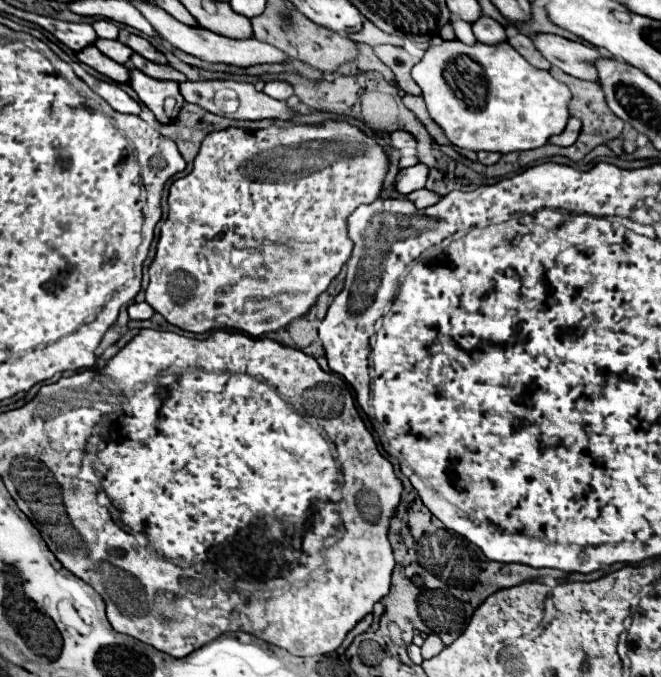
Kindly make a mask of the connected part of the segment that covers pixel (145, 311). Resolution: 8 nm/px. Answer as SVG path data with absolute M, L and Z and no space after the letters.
M132 303L128 305L130 319L150 319L154 315L154 309L148 303Z

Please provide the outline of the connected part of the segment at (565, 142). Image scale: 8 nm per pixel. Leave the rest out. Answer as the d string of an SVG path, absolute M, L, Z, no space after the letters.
M570 117L570 119L568 119L568 123L566 123L564 131L562 131L560 135L552 137L552 139L550 139L550 143L560 145L560 147L574 145L574 143L576 143L576 139L578 139L578 135L580 135L580 129L582 129L582 123L580 123L576 117Z

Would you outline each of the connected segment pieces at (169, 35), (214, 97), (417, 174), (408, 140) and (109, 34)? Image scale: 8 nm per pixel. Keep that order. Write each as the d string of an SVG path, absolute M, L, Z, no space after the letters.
M132 1L140 13L152 23L152 27L162 35L164 41L168 41L170 45L178 47L180 51L188 53L188 55L194 55L206 63L224 63L224 65L234 65L234 67L240 67L240 69L248 69L248 67L254 67L254 65L264 65L264 63L286 63L288 61L288 55L268 43L262 43L258 39L244 39L244 41L238 41L238 39L228 39L228 37L222 37L222 35L216 35L208 29L196 29L196 27L188 27L188 25L182 25L180 21L176 21L174 17L170 17L164 9L160 9L158 5L150 5L148 1Z
M200 81L200 83L180 83L180 93L188 103L200 105L204 111L228 117L228 119L238 119L238 121L292 121L294 111L284 103L276 101L272 97L266 97L264 93L258 93L254 85L250 83L238 83L238 81Z
M414 165L414 167L408 167L408 169L402 169L394 181L394 187L400 195L410 195L412 191L424 187L426 183L426 177L428 177L428 167L426 165Z
M394 131L390 133L390 141L392 141L392 147L408 153L412 149L416 149L416 141L410 137L410 133L404 133L404 131Z
M100 19L94 23L94 31L100 39L118 39L118 27L116 23L112 21L106 21L106 19Z

